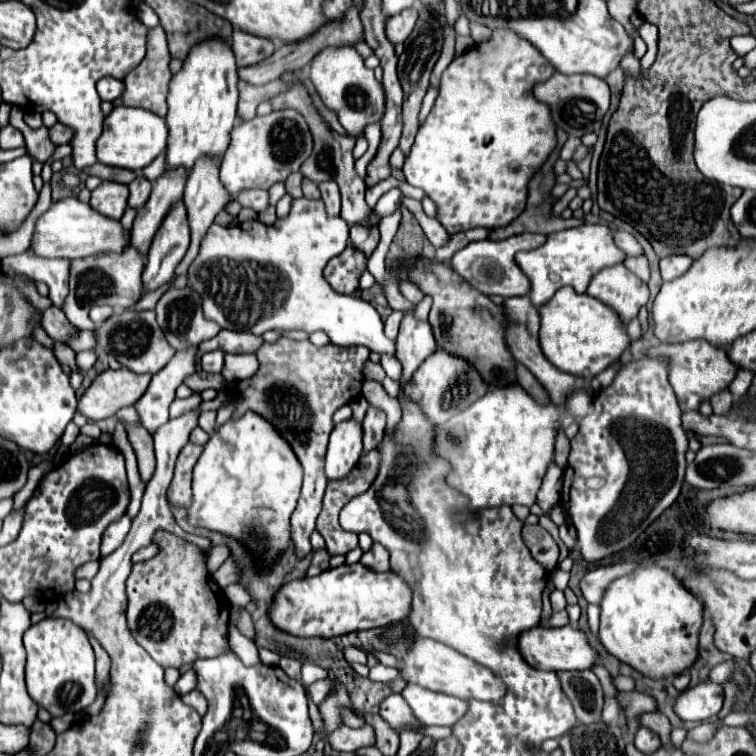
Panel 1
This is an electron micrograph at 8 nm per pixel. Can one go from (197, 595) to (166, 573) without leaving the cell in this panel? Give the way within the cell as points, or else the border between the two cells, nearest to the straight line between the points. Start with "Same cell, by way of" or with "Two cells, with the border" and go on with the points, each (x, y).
Same cell, by way of (191, 585)

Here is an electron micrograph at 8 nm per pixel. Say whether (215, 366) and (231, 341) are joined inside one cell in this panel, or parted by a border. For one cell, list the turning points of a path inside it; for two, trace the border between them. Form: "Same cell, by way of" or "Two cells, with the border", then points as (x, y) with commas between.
Two cells, with the border (203, 371), (203, 368), (201, 368), (201, 356), (203, 356), (205, 352), (213, 350), (222, 350), (224, 353)

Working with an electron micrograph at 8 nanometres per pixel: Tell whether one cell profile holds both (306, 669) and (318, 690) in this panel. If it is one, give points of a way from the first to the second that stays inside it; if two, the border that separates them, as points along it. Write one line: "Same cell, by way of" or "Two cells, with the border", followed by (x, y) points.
Two cells, with the border (307, 686), (313, 684), (314, 681), (325, 679), (326, 677), (328, 677)

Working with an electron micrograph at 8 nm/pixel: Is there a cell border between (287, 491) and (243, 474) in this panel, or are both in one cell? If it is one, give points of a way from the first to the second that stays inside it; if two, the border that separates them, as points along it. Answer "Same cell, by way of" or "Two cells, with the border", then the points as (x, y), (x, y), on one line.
Same cell, by way of (267, 473)

